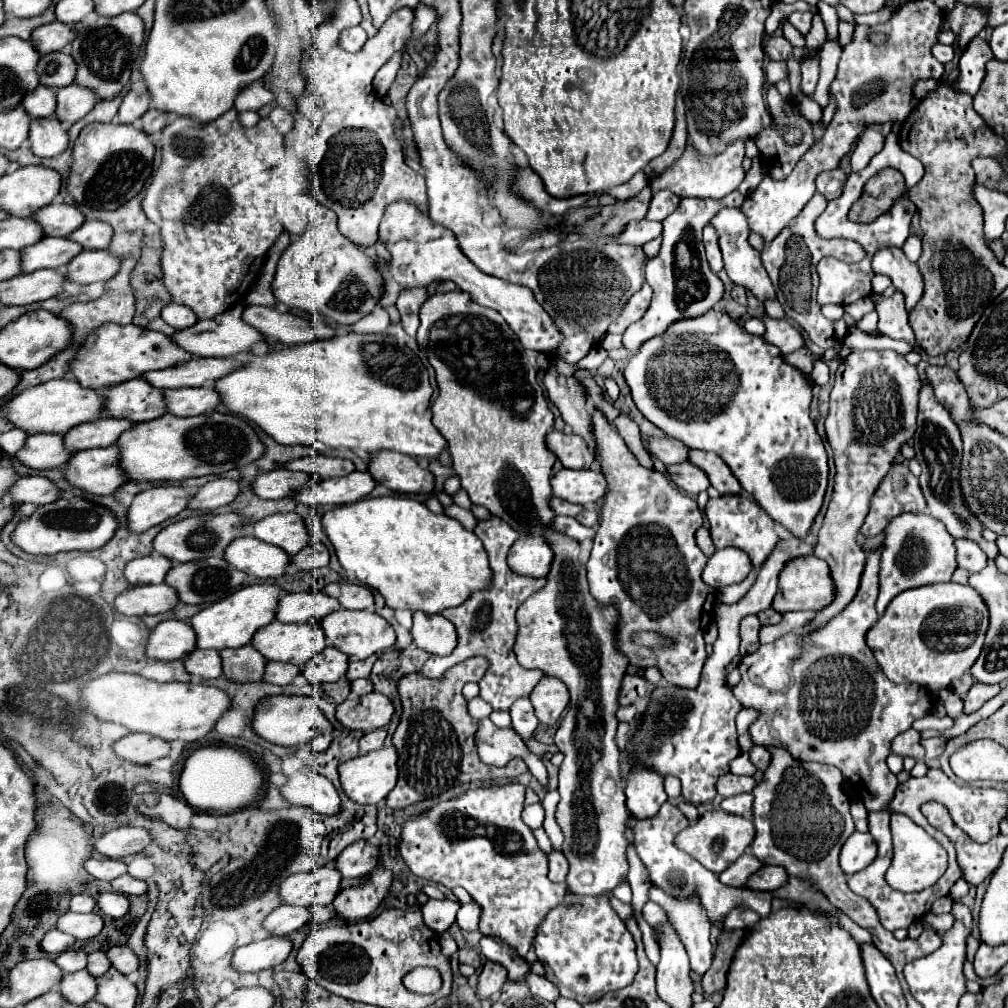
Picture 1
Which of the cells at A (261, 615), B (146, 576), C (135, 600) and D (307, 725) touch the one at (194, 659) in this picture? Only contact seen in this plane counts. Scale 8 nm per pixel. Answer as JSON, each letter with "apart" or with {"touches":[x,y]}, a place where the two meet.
{"A":{"touches":[208,649]},"B":"apart","C":"apart","D":"apart"}

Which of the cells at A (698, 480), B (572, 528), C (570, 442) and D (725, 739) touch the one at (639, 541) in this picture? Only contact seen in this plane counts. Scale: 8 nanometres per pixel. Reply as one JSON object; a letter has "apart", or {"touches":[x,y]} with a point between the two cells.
{"A":{"touches":[672,483]},"B":{"touches":[597,530]},"C":{"touches":[594,457]},"D":{"touches":[693,687]}}

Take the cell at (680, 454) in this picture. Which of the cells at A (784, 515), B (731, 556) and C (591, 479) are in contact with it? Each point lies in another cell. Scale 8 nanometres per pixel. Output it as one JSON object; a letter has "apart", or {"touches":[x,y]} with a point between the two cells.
{"A":{"touches":[678,440]},"B":"apart","C":"apart"}

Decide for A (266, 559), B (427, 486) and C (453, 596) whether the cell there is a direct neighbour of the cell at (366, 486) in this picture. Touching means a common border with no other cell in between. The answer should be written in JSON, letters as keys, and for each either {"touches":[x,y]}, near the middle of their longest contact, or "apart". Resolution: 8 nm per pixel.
{"A":"apart","B":{"touches":[372,477]},"C":{"touches":[349,503]}}

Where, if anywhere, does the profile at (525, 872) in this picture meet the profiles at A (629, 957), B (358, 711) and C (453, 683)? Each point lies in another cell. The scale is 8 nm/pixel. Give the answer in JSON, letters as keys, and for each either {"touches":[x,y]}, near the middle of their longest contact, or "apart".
{"A":{"touches":[547,914]},"B":"apart","C":{"touches":[488,783]}}

